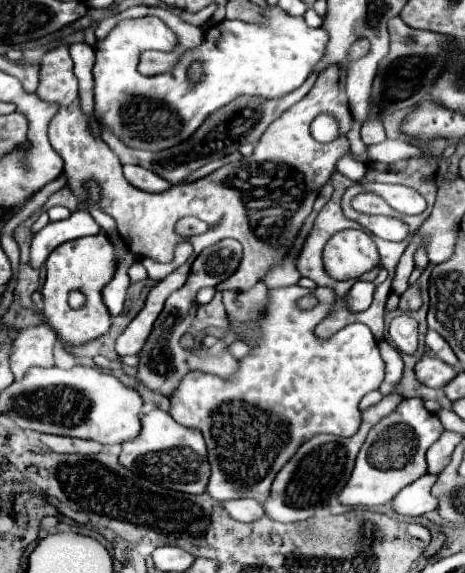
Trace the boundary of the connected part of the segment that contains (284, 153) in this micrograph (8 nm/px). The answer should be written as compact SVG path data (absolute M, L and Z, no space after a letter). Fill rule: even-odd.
M66 45L58 47L54 51L48 51L42 57L40 85L36 95L42 101L58 105L58 113L48 123L48 139L54 151L64 159L68 187L76 193L76 197L88 203L90 195L86 183L96 181L100 185L98 205L104 213L108 213L116 221L116 229L120 237L126 239L126 247L134 251L136 257L150 257L162 263L170 261L174 255L174 245L180 241L174 227L182 217L188 215L198 217L206 221L210 227L206 233L190 237L190 243L194 245L192 257L150 289L144 309L134 317L134 321L126 327L126 331L116 341L116 353L120 357L138 355L142 351L152 331L152 325L164 307L164 301L172 291L184 285L190 265L202 249L226 237L238 239L244 247L242 263L238 265L234 275L226 281L226 287L216 287L218 291L226 291L226 289L242 291L252 287L262 279L262 275L270 269L270 265L278 263L286 255L298 229L302 227L304 219L310 215L320 187L328 183L328 175L334 173L336 161L350 147L346 133L350 131L352 117L350 117L350 107L344 90L344 79L346 79L344 65L326 67L318 75L308 95L300 99L294 107L284 111L274 123L270 123L270 127L256 143L254 153L250 157L242 157L240 161L228 163L216 169L214 173L206 175L204 179L172 185L164 193L146 193L132 187L124 179L116 155L108 149L108 145L102 139L92 137L92 133L88 131L86 117L80 113L78 81L72 73L72 59L68 55L68 47ZM320 113L332 115L340 125L340 135L332 143L318 143L310 135L310 123Z

